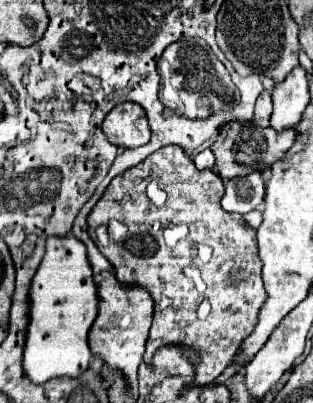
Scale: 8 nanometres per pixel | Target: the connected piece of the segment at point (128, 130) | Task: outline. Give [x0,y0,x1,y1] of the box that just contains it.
[101,102,151,148]

